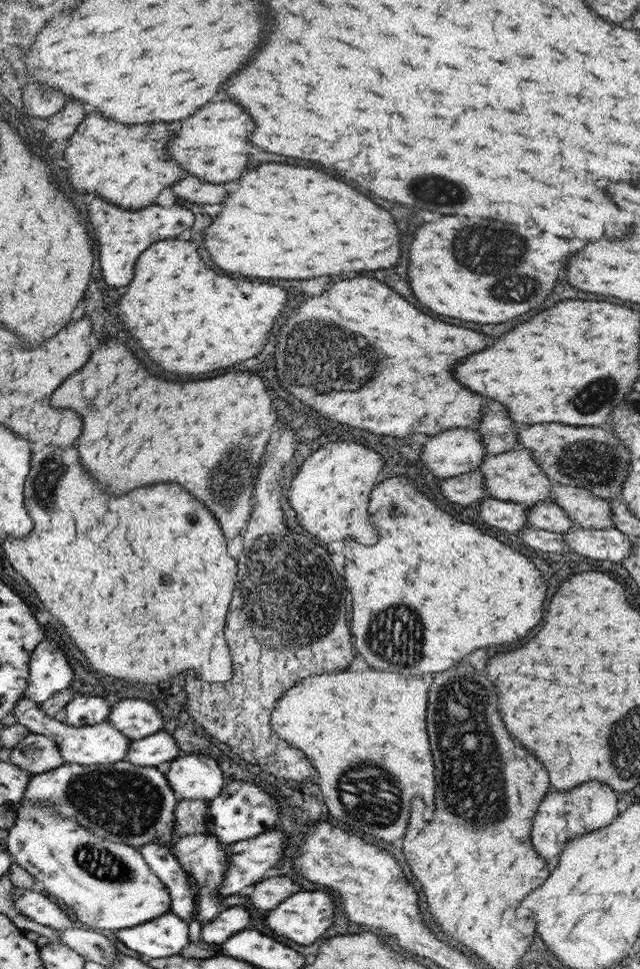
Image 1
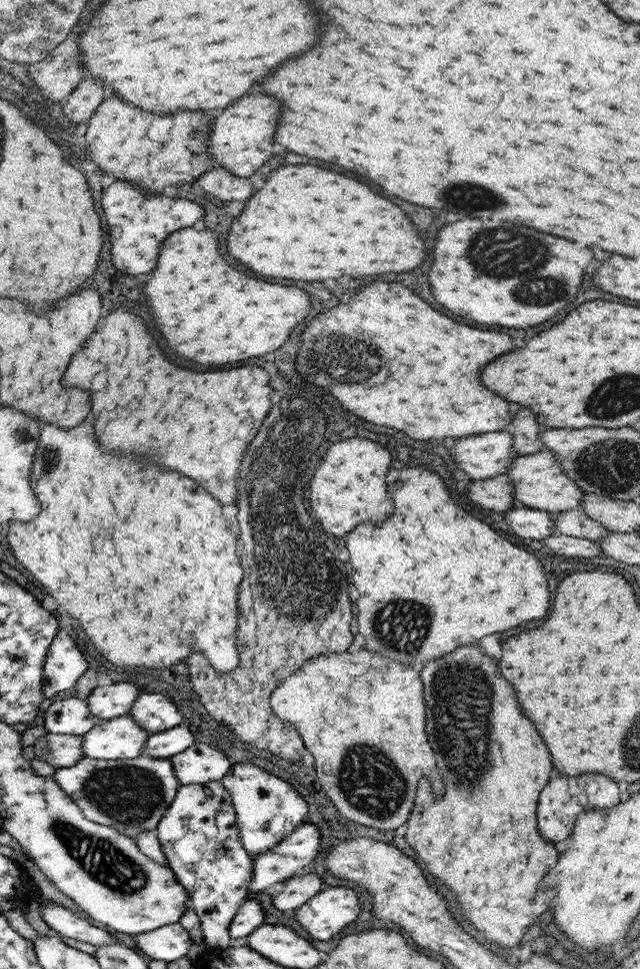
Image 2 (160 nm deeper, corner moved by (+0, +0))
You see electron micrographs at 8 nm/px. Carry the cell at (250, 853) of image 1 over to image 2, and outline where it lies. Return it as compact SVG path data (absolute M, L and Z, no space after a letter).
M303 823L292 834L289 834L274 849L267 853L258 854L254 858L254 874L252 874L250 890L262 892L274 884L284 883L301 873L304 874L314 864L322 850L322 834L318 826L312 823Z

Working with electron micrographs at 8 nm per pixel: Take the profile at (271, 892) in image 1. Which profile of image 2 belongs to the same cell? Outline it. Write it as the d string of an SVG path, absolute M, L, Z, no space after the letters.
M305 871L292 879L284 882L280 894L272 897L272 903L278 910L296 910L304 903L318 895L322 890L324 880L318 874Z

